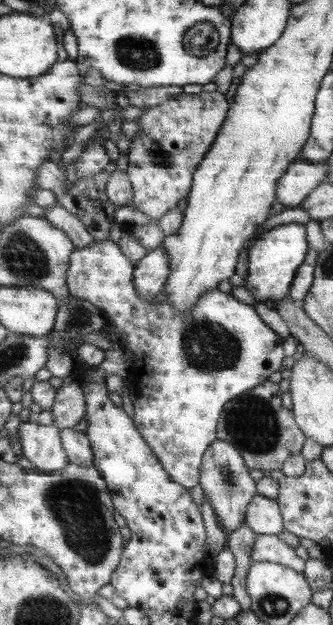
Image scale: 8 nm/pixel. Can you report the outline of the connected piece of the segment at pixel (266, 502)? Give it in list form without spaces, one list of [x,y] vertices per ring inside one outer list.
[[[260,494],[248,506],[245,518],[255,534],[277,535],[285,530],[284,517],[277,500]]]

